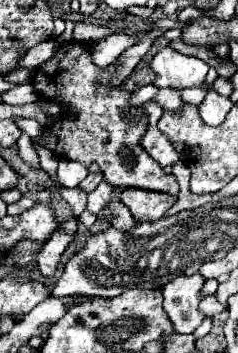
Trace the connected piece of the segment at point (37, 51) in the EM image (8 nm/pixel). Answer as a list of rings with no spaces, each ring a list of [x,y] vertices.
[[[49,39],[31,48],[25,56],[20,59],[21,67],[39,67],[42,63],[49,60],[60,47],[56,39]]]

